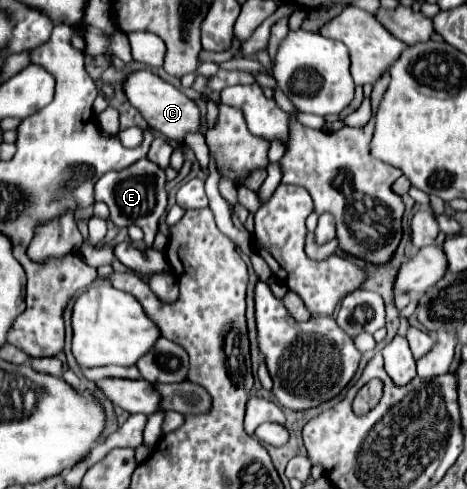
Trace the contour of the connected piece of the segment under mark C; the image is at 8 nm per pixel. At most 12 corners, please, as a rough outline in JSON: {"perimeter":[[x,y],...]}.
{"perimeter":[[152,71],[124,91],[152,129],[184,143],[200,133],[200,107]]}

